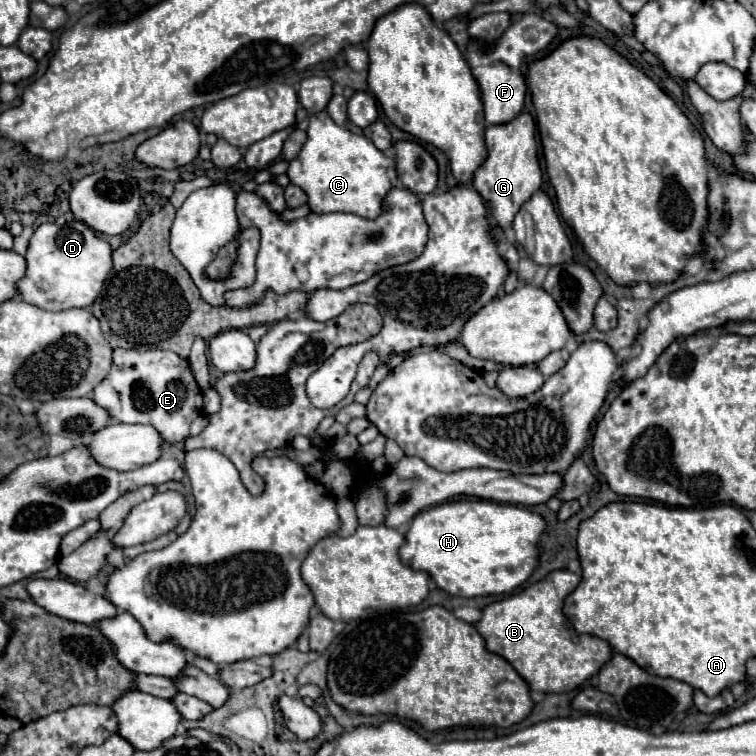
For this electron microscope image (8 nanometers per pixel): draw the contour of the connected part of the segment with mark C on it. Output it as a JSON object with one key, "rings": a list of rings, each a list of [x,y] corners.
{"rings":[[[327,112],[309,116],[307,142],[299,156],[289,160],[287,176],[293,186],[299,186],[307,194],[307,206],[313,214],[349,212],[365,220],[375,220],[385,212],[383,200],[387,192],[399,184],[395,162],[365,136],[337,126]]]}

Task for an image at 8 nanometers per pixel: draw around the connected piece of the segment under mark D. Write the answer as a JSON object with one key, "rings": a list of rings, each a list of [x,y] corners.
{"rings":[[[73,220],[73,226],[57,226],[55,222],[41,224],[29,240],[25,260],[27,272],[17,282],[19,296],[33,306],[53,312],[91,306],[113,266],[111,246],[79,220]]]}

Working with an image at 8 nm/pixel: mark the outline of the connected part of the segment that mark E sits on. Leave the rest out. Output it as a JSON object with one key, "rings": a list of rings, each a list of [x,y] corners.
{"rings":[[[113,350],[113,364],[109,374],[93,388],[93,400],[97,406],[105,408],[115,422],[125,424],[149,424],[153,426],[165,444],[177,444],[183,442],[189,436],[189,426],[195,420],[195,416],[201,414],[203,408],[203,396],[195,382],[195,376],[189,368],[189,362],[169,350]]]}

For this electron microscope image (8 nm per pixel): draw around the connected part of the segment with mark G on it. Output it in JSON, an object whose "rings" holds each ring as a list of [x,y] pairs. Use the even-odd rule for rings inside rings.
{"rings":[[[523,112],[507,124],[489,126],[485,130],[485,148],[487,156],[473,174],[473,188],[487,202],[489,218],[501,230],[505,230],[511,226],[517,210],[541,188],[541,166],[537,158],[535,122],[531,114]]]}

